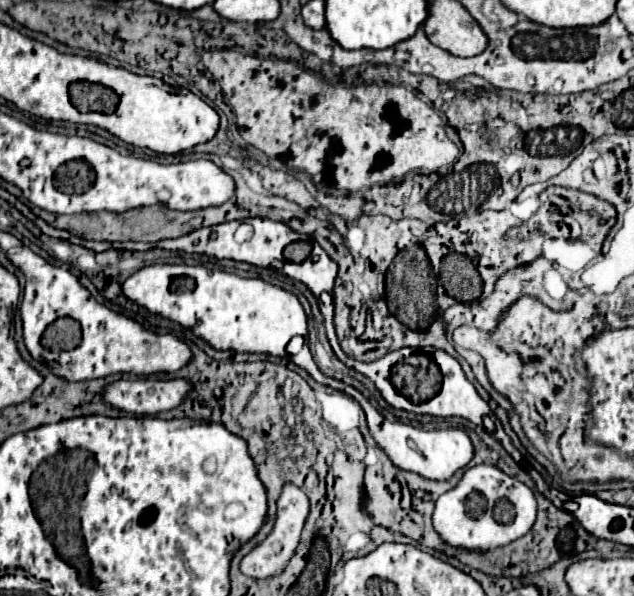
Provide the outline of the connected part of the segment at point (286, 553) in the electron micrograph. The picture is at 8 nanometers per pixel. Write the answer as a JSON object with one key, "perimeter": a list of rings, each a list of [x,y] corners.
{"perimeter":[[[294,484],[290,486],[284,486],[280,498],[278,498],[278,518],[276,518],[276,524],[274,524],[274,530],[270,532],[270,536],[260,542],[240,564],[242,572],[246,576],[252,576],[252,578],[258,578],[258,580],[266,580],[266,578],[274,578],[278,574],[284,572],[286,564],[290,562],[290,558],[294,556],[296,552],[296,546],[300,542],[300,534],[302,534],[302,528],[306,524],[310,516],[310,500],[308,496]]]}

